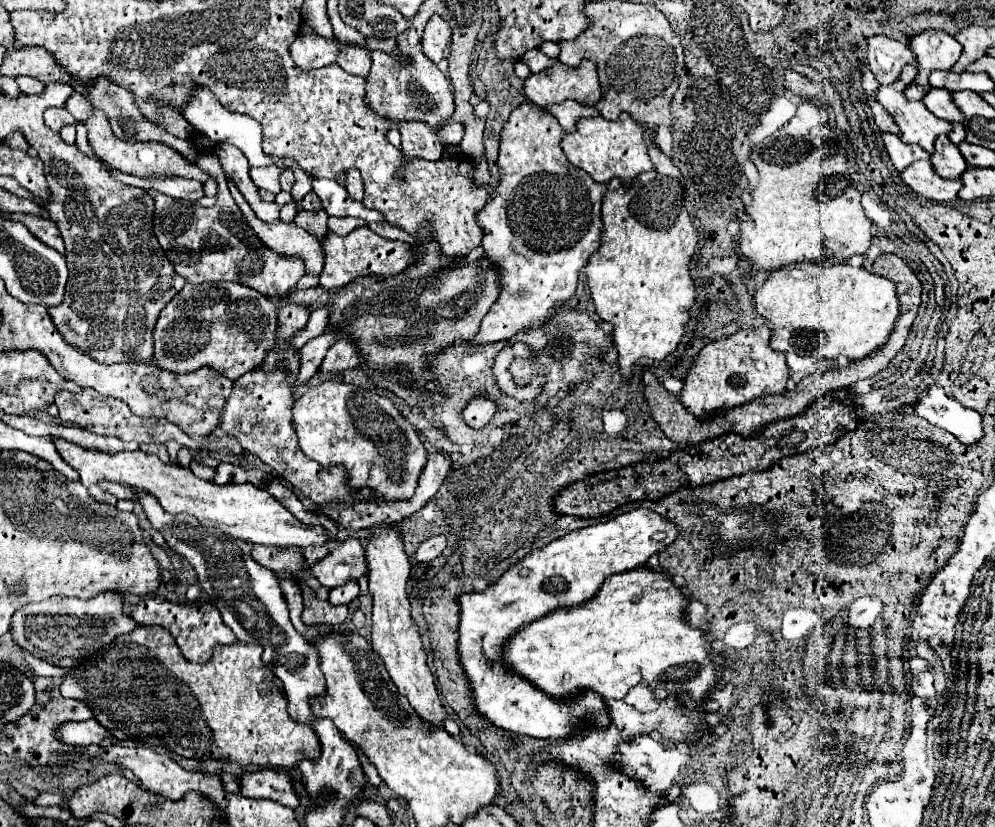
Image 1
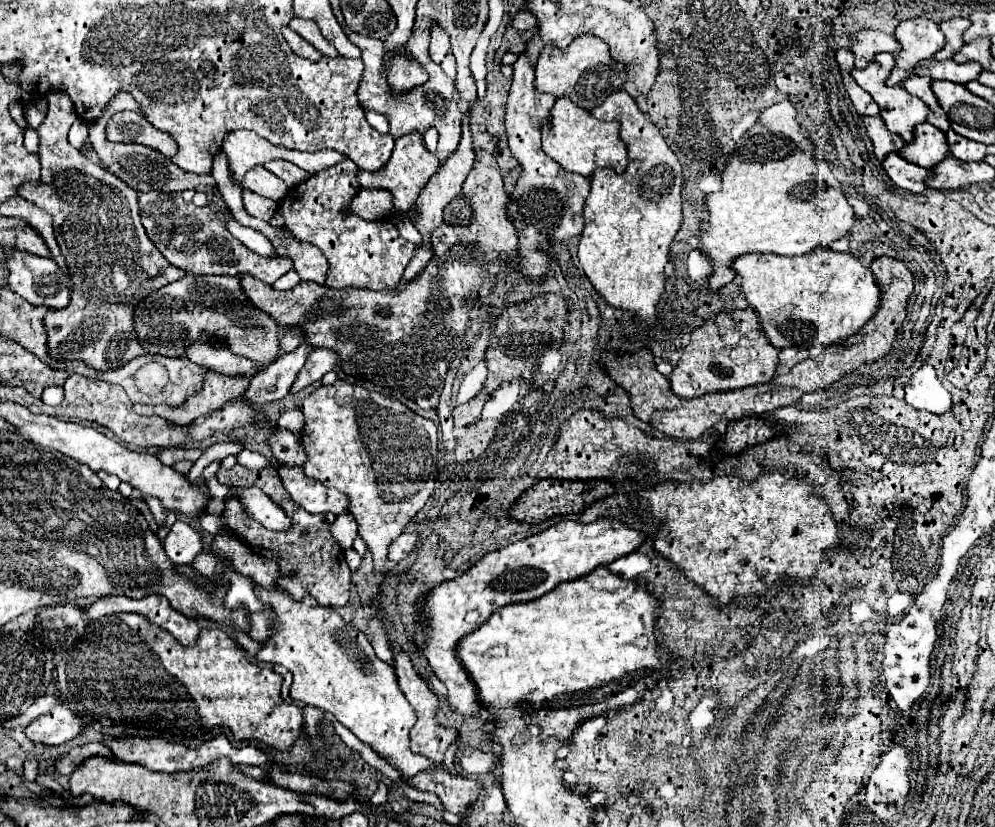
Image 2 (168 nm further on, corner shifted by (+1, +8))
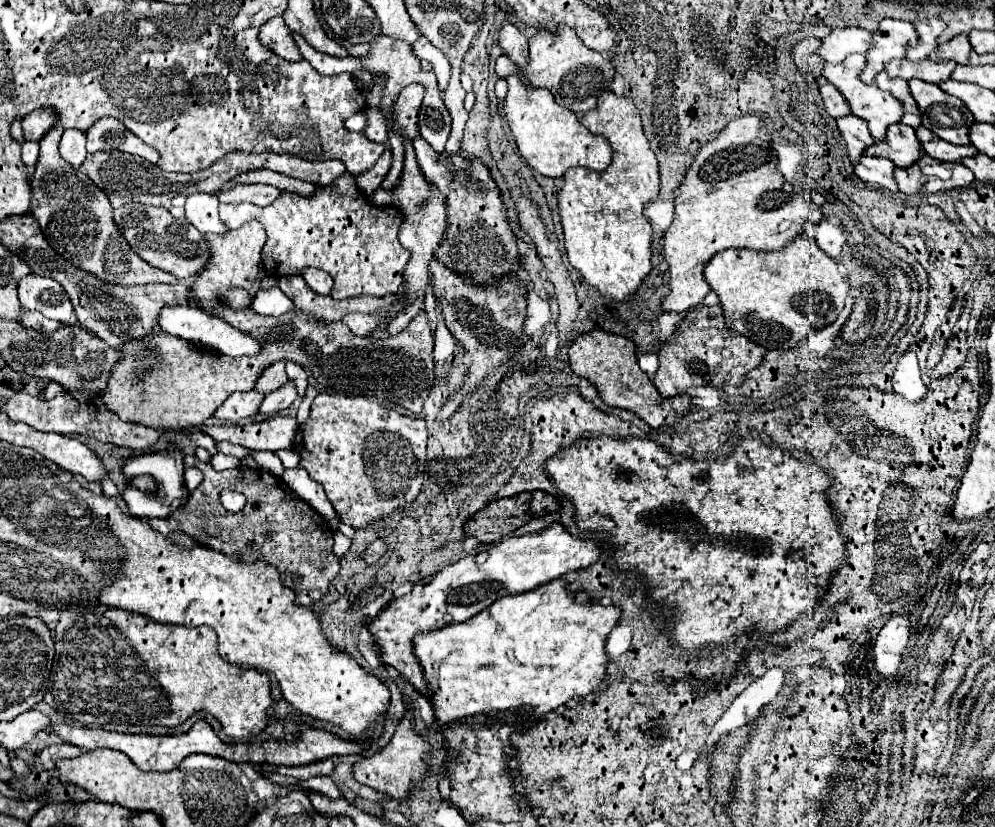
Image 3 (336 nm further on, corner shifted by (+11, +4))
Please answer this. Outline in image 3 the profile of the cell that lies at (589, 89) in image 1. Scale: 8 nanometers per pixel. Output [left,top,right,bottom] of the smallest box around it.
[495,26,614,116]

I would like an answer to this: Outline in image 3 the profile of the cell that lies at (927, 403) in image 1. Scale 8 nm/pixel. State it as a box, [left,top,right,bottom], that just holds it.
[892,350,928,402]

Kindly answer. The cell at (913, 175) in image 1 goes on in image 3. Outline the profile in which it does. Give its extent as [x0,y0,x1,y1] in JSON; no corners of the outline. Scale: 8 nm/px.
[854,156,898,192]

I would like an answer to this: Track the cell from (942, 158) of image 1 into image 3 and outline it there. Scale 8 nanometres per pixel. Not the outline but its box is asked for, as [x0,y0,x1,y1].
[864,122,922,168]

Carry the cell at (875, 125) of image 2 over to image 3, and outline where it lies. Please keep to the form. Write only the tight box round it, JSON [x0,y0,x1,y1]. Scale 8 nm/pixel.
[836,116,874,164]

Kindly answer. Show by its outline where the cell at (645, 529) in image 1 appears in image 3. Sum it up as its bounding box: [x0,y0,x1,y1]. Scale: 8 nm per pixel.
[368,524,600,694]

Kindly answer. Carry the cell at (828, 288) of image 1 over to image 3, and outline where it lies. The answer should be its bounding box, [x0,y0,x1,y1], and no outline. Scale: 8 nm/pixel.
[704,232,850,350]

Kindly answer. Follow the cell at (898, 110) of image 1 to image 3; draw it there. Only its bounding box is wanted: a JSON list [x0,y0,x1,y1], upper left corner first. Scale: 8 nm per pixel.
[822,54,902,140]

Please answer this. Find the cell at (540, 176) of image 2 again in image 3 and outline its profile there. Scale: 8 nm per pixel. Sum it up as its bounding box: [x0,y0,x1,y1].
[500,24,528,64]

